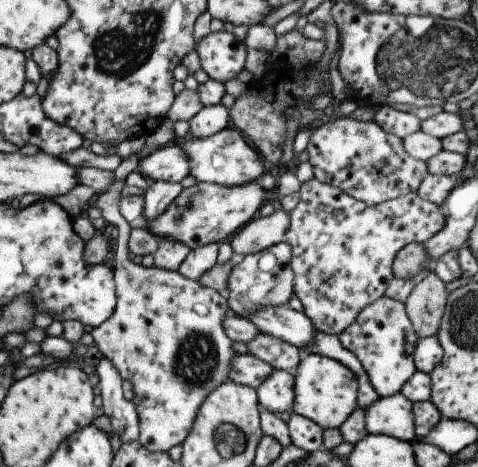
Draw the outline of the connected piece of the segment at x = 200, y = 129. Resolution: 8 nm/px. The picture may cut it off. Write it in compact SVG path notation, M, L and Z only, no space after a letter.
M223 105L201 107L201 110L189 119L188 136L202 139L213 136L221 129L227 128L229 122L228 110Z

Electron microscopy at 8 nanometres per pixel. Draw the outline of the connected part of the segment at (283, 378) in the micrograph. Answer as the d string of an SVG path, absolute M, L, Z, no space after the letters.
M273 369L255 389L260 408L270 413L292 412L294 375L289 371Z

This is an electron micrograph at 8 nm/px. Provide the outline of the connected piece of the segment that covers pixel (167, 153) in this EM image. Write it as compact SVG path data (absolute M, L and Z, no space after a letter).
M178 143L159 147L149 156L138 161L139 173L152 181L179 183L190 174L190 162Z

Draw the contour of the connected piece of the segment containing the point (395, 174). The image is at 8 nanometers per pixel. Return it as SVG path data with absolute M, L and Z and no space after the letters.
M341 117L327 121L313 131L305 152L315 179L369 206L416 192L428 173L426 161L408 155L402 139L386 133L373 120Z

